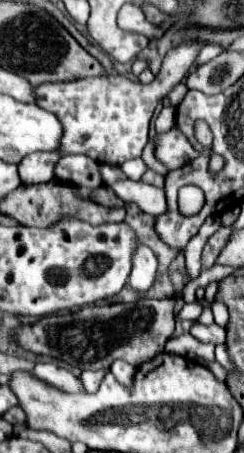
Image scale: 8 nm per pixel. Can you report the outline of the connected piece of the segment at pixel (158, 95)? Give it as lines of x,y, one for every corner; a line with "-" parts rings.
191,41
171,49
163,59
159,75
149,85
133,83
121,75
77,79
69,83
47,83
35,89
37,105
55,113
63,123
65,139
61,141
61,149
65,149
65,153
85,153
107,165
123,165
127,159
141,155
149,141
149,123
157,101
167,97
167,93
187,75
201,47
201,41

